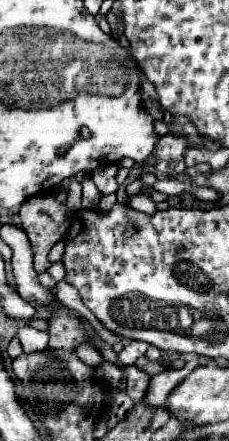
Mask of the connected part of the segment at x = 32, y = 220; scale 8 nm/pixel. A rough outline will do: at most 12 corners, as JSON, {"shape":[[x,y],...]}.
{"shape":[[52,194],[22,203],[19,218],[44,272],[71,212]]}

